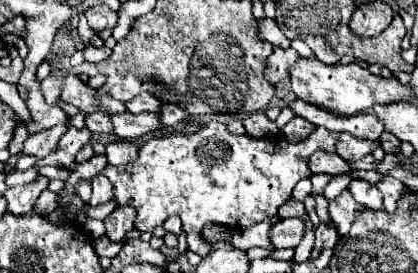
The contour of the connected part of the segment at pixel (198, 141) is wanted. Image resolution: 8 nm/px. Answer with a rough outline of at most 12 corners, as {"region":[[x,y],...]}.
{"region":[[221,122],[147,140],[129,166],[101,170],[119,206],[151,232],[181,216],[251,228],[309,178],[303,142],[233,136]]}

